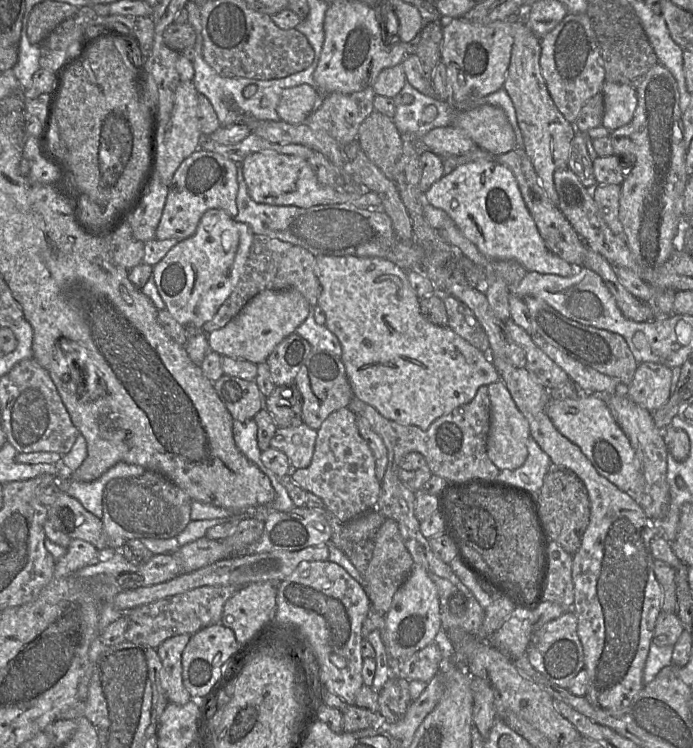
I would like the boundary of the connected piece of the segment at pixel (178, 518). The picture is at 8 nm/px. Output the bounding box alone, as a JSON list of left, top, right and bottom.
[102,472,192,551]

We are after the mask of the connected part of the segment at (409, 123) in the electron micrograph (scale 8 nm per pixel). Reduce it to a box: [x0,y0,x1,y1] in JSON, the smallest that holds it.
[392,80,437,134]

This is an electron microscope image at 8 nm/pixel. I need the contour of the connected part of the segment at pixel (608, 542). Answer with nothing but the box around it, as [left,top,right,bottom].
[489,354,662,711]

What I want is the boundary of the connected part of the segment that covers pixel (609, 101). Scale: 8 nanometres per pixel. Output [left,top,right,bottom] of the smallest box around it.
[601,81,638,132]

